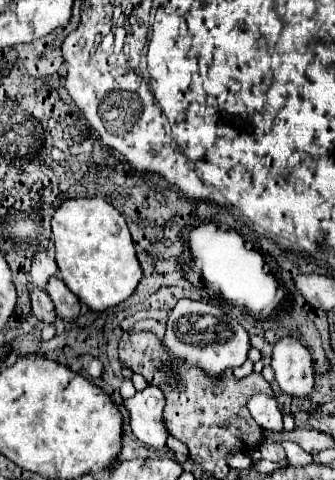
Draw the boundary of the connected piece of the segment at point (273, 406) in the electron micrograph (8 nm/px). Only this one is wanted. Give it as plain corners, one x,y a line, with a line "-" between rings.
256,394
248,400
248,410
262,428
266,428
266,430
282,428
282,412
278,410
276,398

